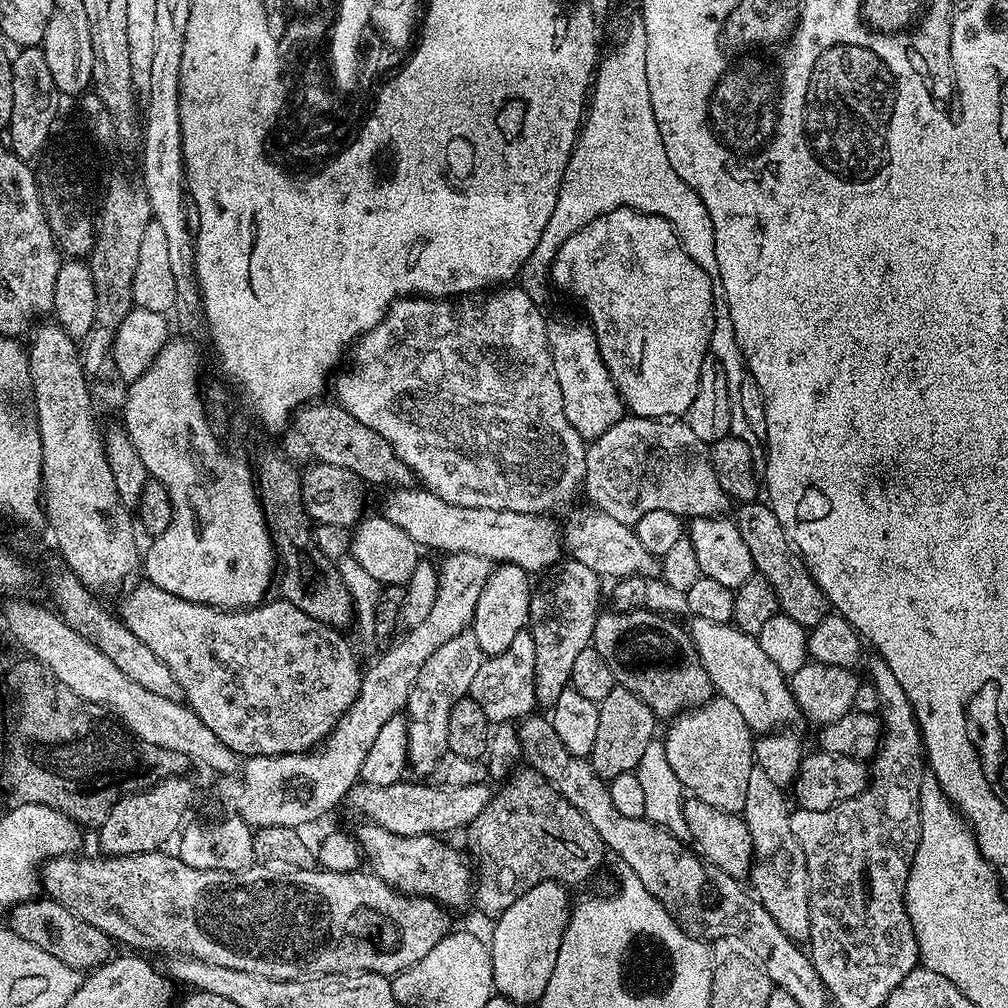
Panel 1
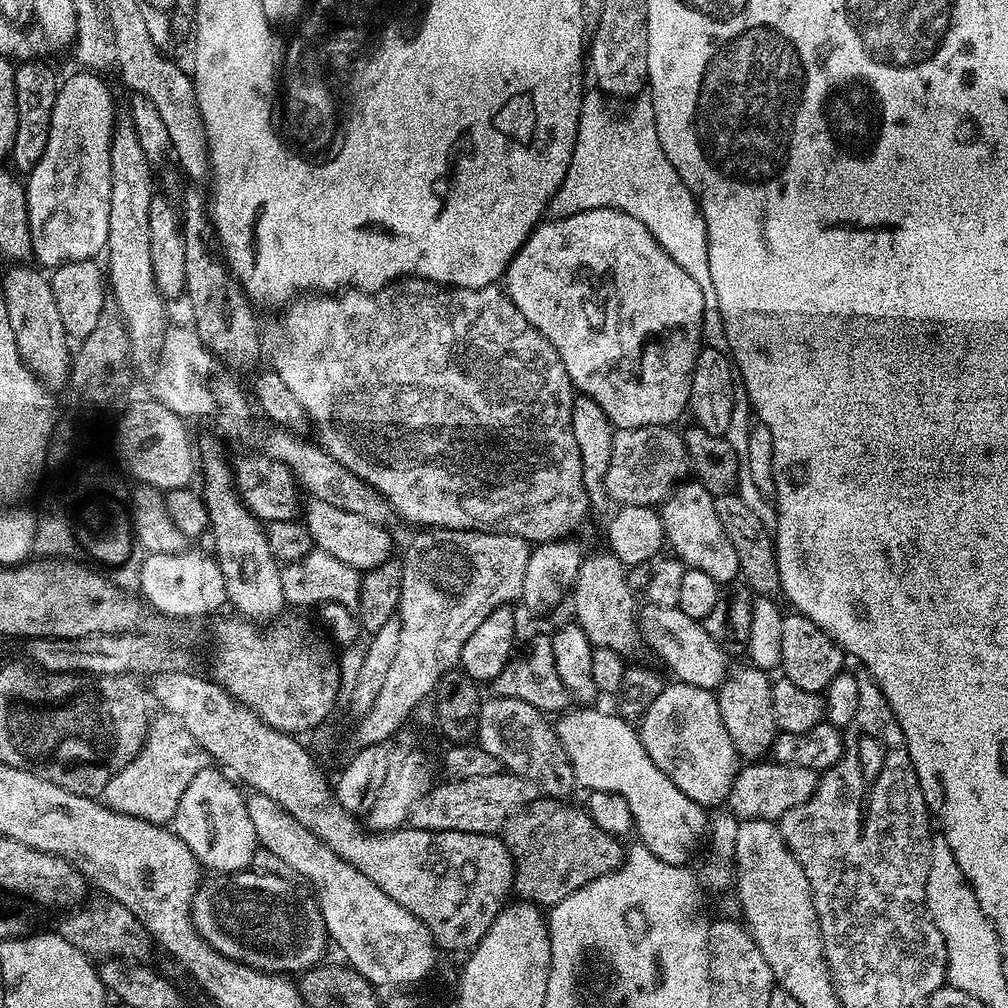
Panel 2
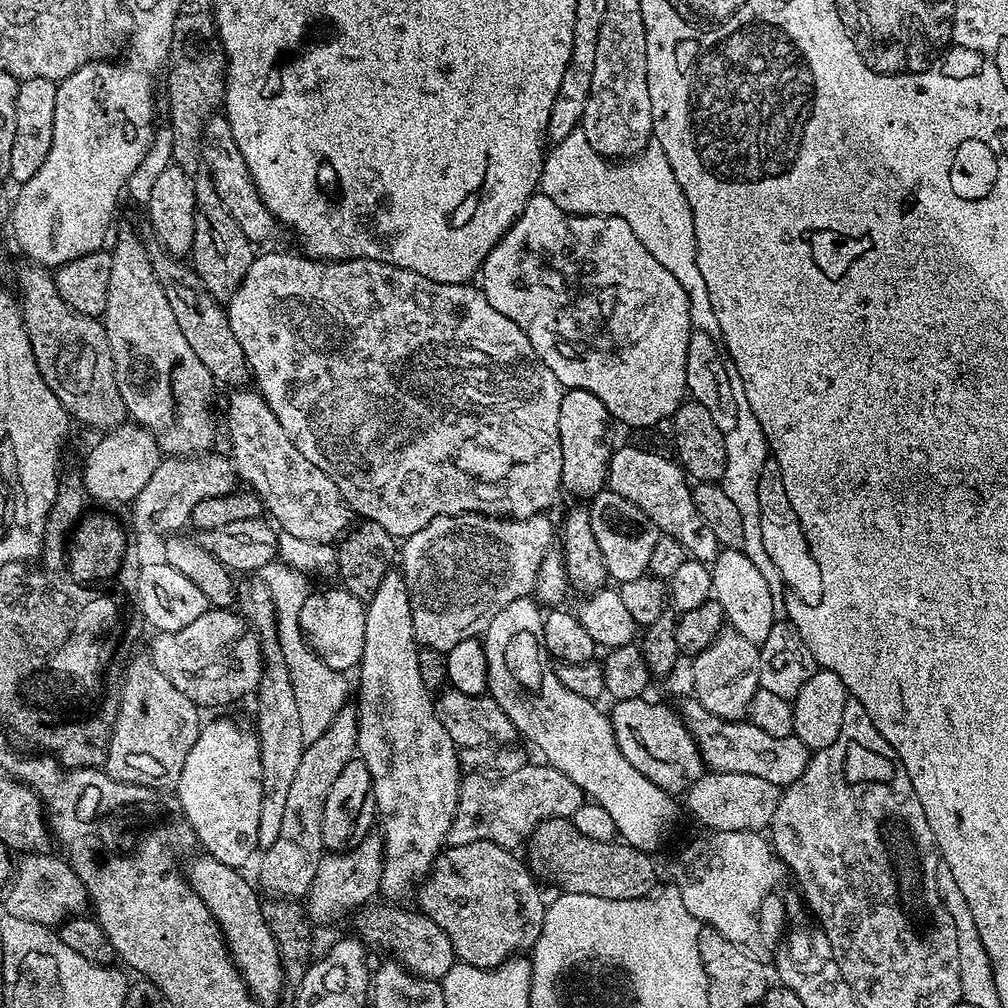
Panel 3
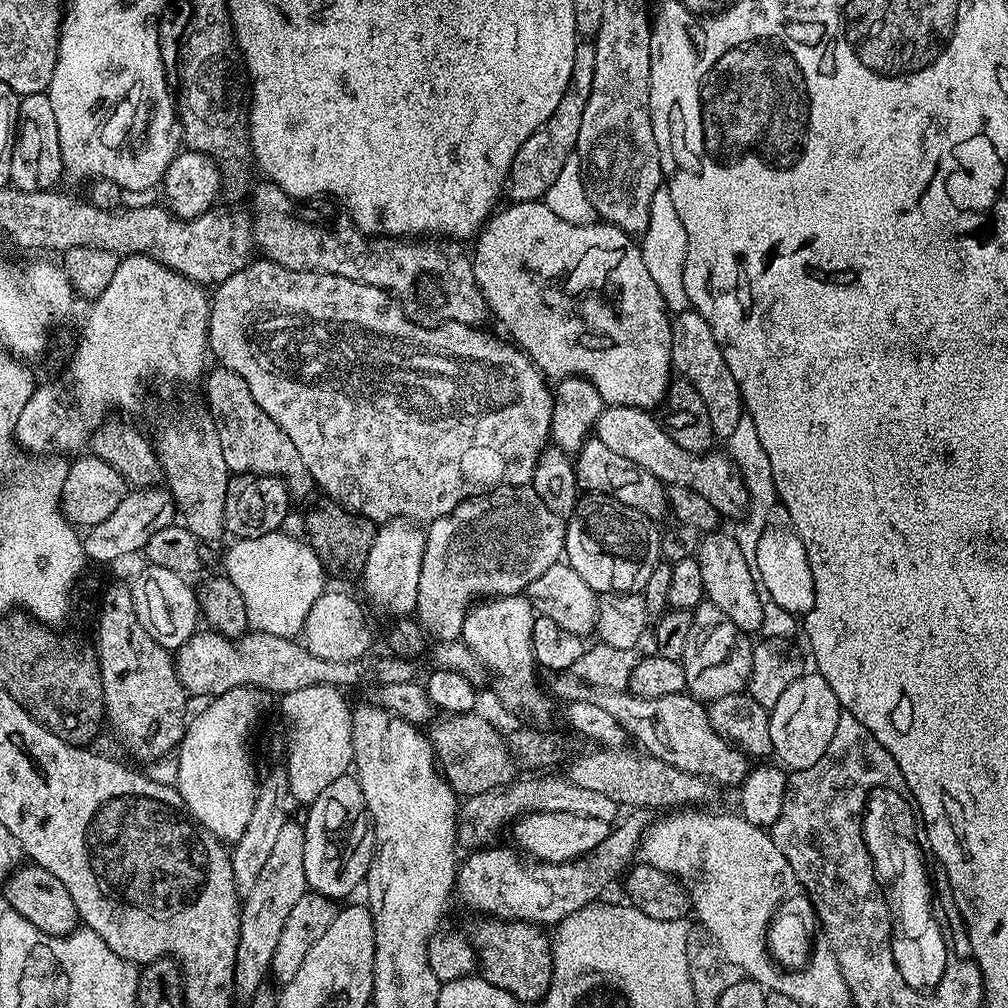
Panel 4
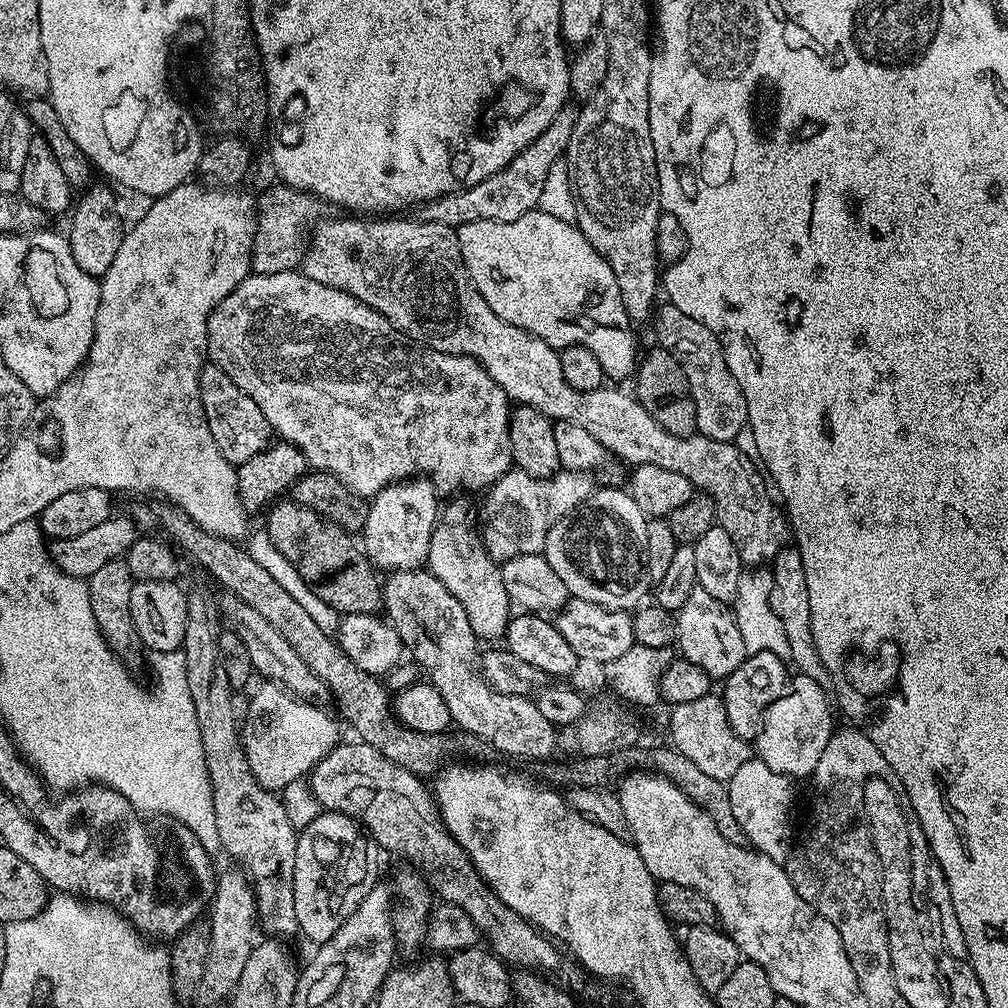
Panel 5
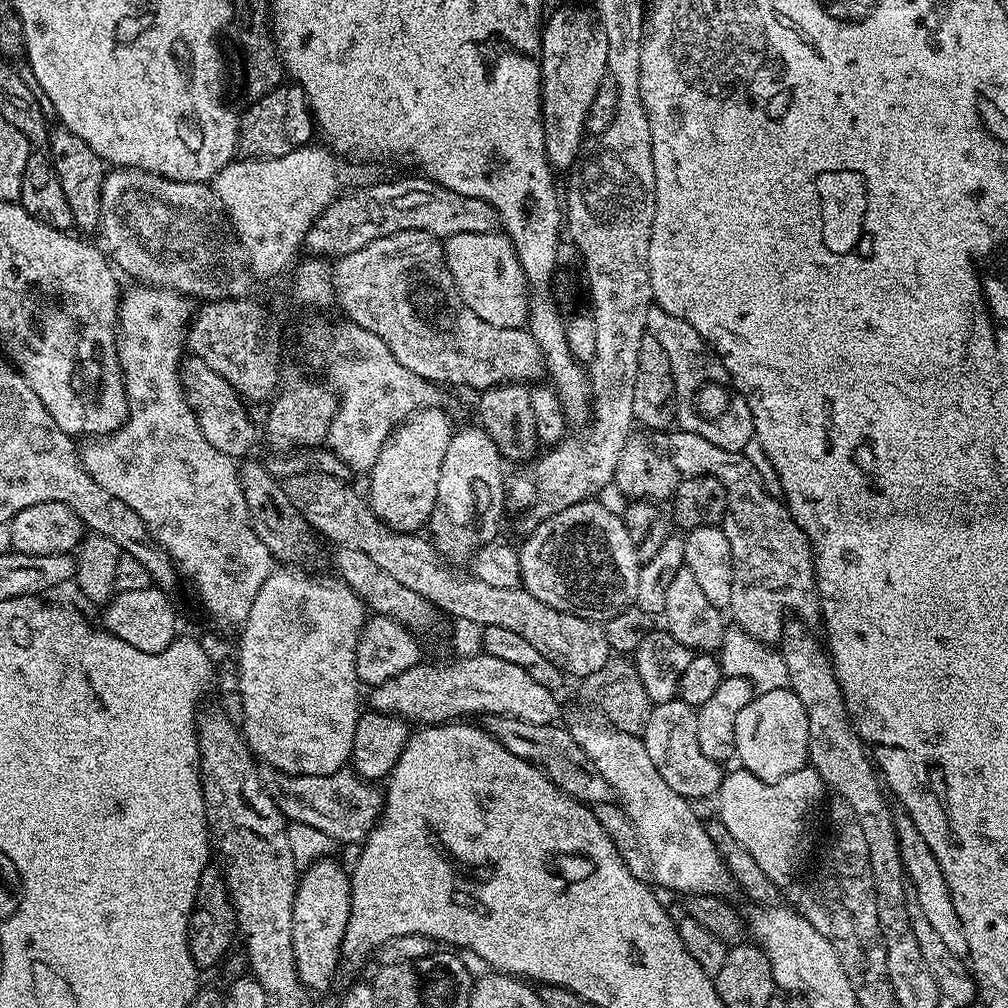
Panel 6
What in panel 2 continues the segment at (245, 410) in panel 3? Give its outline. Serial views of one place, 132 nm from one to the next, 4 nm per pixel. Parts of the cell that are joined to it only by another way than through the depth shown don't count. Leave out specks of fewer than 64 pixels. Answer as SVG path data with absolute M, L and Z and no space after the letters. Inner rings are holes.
M313 499L310 504L308 513L306 508L302 520L307 524L313 545L317 549L332 554L361 573L368 572L374 566L382 566L382 562L386 562L393 555L392 536L385 525L375 524L349 510L335 508L329 502Z

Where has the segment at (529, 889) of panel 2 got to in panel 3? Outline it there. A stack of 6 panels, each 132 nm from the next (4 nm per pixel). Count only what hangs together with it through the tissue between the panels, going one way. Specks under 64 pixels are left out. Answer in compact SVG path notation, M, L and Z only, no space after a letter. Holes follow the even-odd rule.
M552 816L549 820L543 820L527 841L528 856L526 855L526 860L531 871L537 877L543 878L545 876L546 879L553 880L558 886L557 889L565 892L594 894L598 898L614 898L615 900L642 898L643 896L652 895L657 887L656 868L652 865L651 860L653 857L642 849L636 849L628 843L612 843L611 839L595 840L586 834L582 834L576 829L576 825L571 819L563 816Z

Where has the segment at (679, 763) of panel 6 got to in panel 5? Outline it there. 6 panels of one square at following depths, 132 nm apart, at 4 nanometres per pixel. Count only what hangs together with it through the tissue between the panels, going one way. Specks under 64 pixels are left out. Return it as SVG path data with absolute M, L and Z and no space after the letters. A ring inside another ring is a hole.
M709 694L695 702L682 702L671 709L672 717L668 720L668 732L672 735L671 747L675 748L698 770L710 774L710 778L727 781L742 766L742 762L753 759L754 748L743 740L741 733L732 727L726 714L726 706L719 695Z

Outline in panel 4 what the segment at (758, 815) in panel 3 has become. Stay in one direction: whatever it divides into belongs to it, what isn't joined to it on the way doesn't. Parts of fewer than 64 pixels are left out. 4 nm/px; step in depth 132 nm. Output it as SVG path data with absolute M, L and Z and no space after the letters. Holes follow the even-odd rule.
M632 810L629 811L627 815L628 817L626 817L624 821L621 819L619 823L605 835L603 842L601 842L593 852L587 853L583 858L565 860L562 864L550 864L535 858L525 858L512 846L509 846L509 848L485 846L479 850L469 851L467 853L468 857L466 857L465 860L463 857L462 863L456 870L455 895L458 897L458 900L460 896L461 902L464 903L466 907L477 908L478 911L484 912L480 914L488 918L507 920L509 922L527 922L541 926L555 926L560 924L564 921L565 916L574 914L580 908L584 908L587 904L593 903L593 901L599 897L596 895L598 895L620 871L622 871L621 873L625 871L626 865L633 859L631 856L634 855L635 852L637 855L638 849L641 847L644 839L644 833L648 831L649 824L653 823L654 816L653 813L648 810Z

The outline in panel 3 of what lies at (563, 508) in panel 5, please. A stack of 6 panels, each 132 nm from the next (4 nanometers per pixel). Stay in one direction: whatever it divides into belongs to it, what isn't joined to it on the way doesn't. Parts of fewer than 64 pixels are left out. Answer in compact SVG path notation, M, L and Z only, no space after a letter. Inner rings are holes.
M459 512L453 516L439 516L430 521L422 530L418 530L413 536L407 537L400 548L400 572L408 587L410 598L410 610L412 611L412 625L416 631L416 639L424 648L433 648L435 652L447 653L458 642L471 640L479 637L485 630L485 625L492 616L498 614L503 607L506 607L515 599L531 597L536 590L536 579L541 569L543 559L548 552L553 551L552 524L548 521L547 515L531 516L521 520L510 520L502 516L484 516L480 512Z

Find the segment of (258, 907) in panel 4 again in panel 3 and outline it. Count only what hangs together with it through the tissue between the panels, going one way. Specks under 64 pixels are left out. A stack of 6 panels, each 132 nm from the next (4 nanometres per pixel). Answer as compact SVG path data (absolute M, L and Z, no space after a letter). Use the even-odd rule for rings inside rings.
M346 706L338 710L334 722L326 726L326 734L305 747L302 762L298 762L298 770L286 798L282 831L274 846L263 849L262 852L264 861L260 864L259 887L264 887L269 897L307 897L308 888L314 882L314 874L326 855L322 834L322 810L326 810L326 794L330 794L330 786L334 786L338 774L342 774L342 770L357 755L357 742L358 712L355 707Z

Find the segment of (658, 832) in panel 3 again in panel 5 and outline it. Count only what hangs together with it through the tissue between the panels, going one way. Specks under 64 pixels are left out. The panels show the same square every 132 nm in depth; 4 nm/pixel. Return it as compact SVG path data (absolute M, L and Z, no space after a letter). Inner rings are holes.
M431 540L426 566L432 576L462 603L477 639L498 640L503 637L512 617L512 603L497 561L486 548L468 548L468 544L436 544L436 540Z

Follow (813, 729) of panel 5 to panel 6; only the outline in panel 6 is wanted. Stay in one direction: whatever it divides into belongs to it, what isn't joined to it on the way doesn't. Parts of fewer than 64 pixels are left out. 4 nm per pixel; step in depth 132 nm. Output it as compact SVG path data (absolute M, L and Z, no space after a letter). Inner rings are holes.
M769 688L753 695L752 701L746 706L742 706L741 713L734 718L734 746L736 747L735 759L740 760L739 767L745 772L754 774L760 780L781 780L786 778L786 774L794 774L799 768L805 767L809 763L808 758L808 739L810 738L810 722L806 718L806 706L802 706L802 701L798 694L794 694L791 688Z

